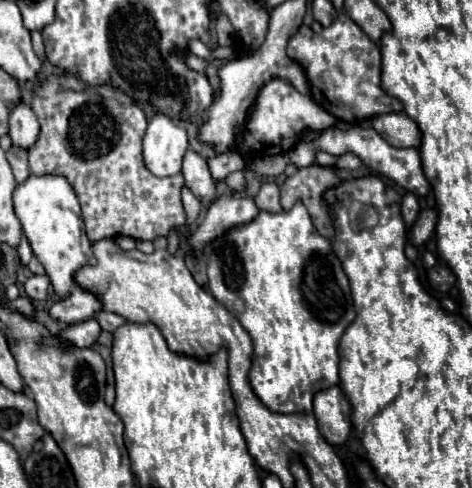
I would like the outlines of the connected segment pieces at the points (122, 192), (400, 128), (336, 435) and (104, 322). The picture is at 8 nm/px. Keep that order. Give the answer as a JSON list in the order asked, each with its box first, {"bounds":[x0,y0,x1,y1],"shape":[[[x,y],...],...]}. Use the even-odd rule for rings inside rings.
[{"bounds":[30,74,186,242],"shape":[[[52,74],[46,84],[36,88],[36,100],[32,100],[32,110],[40,122],[40,136],[34,148],[30,148],[30,172],[34,176],[64,176],[82,206],[82,216],[86,224],[86,234],[92,242],[102,238],[128,236],[134,240],[154,240],[158,236],[168,236],[172,228],[186,222],[182,208],[180,190],[184,186],[182,174],[172,178],[158,178],[146,170],[142,162],[142,138],[148,128],[146,114],[128,96],[108,86],[88,86],[70,74]]]},{"bounds":[370,112,422,148],"shape":[[[404,112],[374,116],[370,124],[388,144],[394,144],[396,148],[420,148],[422,132],[418,124]]]},{"bounds":[314,386,352,446],"shape":[[[332,386],[314,396],[314,416],[318,420],[318,428],[324,440],[332,446],[342,446],[352,430],[350,410],[342,396],[340,386]]]},{"bounds":[98,310,126,334],"shape":[[[100,310],[98,312],[98,320],[100,320],[102,330],[106,330],[110,334],[114,334],[122,324],[126,324],[126,320],[122,316],[118,316],[114,312],[106,312],[106,310]]]}]

